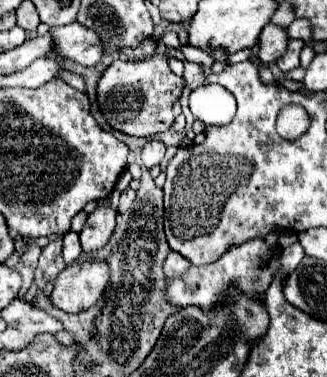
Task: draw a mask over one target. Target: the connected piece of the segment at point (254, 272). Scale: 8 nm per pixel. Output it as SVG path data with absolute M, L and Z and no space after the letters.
M265 238L247 240L239 246L231 246L229 252L225 252L217 262L207 266L189 266L189 272L185 272L181 278L167 278L167 302L175 308L187 308L187 306L199 306L203 312L211 312L215 306L217 294L225 292L229 286L239 286L243 294L255 300L263 300L269 284L273 282L275 274L281 268L281 250L269 246Z

